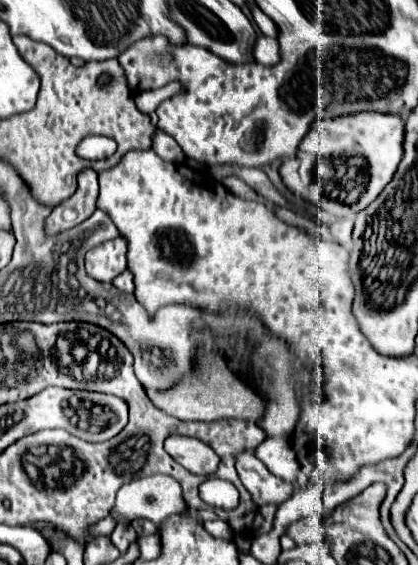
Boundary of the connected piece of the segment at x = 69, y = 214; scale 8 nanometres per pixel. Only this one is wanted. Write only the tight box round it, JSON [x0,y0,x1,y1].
[47,170,99,234]

